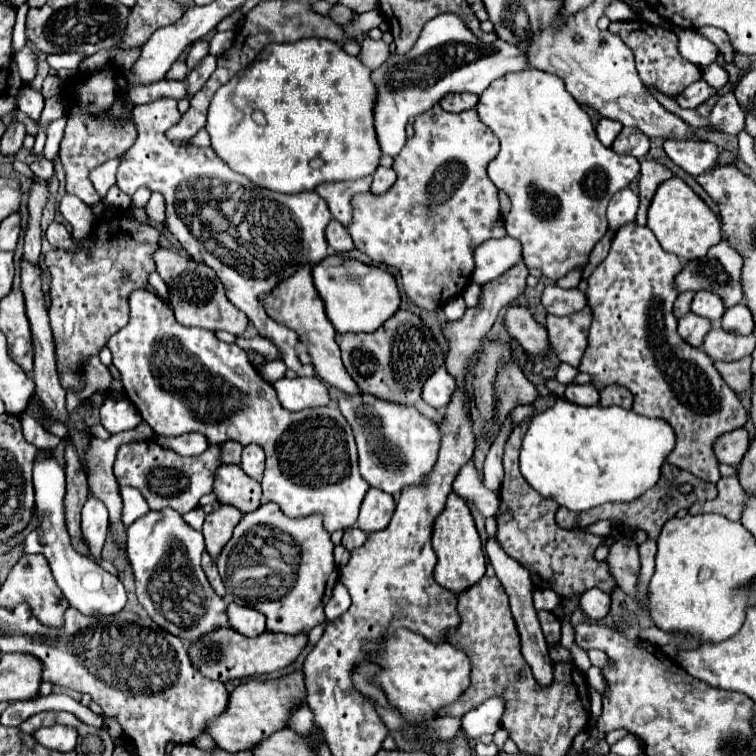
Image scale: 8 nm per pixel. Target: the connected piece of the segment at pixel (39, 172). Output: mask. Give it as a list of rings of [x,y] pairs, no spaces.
[[[45,158],[32,162],[29,167],[36,176],[47,181],[50,181],[55,173],[54,164]]]

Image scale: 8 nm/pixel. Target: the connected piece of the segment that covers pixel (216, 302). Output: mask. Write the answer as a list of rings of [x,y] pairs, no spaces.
[[[159,248],[155,252],[155,264],[157,264],[157,272],[163,278],[163,282],[169,288],[169,300],[171,300],[171,308],[175,312],[175,318],[183,324],[183,326],[197,326],[197,328],[205,328],[205,330],[225,330],[231,334],[241,334],[247,326],[247,316],[243,312],[237,310],[237,306],[233,306],[223,290],[223,284],[219,282],[217,274],[201,264],[195,262],[193,258],[187,258],[175,250],[169,248]]]

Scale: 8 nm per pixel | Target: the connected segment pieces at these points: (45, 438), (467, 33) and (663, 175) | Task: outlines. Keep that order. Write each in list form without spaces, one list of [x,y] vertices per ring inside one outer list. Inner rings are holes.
[[[25,412],[20,415],[20,421],[25,439],[37,448],[52,449],[61,442],[61,438],[45,430],[39,422]]]
[[[439,14],[423,26],[415,46],[407,54],[391,52],[391,56],[371,72],[371,80],[377,88],[373,116],[381,152],[389,156],[399,154],[405,144],[405,126],[409,116],[425,114],[447,94],[483,94],[495,78],[521,68],[527,68],[527,60],[523,58],[523,50],[517,46],[503,40],[485,44],[457,14]]]
[[[643,160],[641,162],[641,180],[639,180],[639,210],[637,210],[637,218],[635,222],[639,226],[645,226],[647,222],[647,208],[651,204],[651,198],[655,194],[655,190],[659,188],[661,182],[669,180],[673,176],[671,170],[667,170],[663,164],[655,162],[655,160]]]

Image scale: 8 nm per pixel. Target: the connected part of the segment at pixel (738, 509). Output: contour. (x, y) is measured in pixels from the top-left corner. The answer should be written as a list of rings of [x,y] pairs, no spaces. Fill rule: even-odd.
[[[737,476],[721,478],[721,482],[717,484],[717,490],[719,490],[719,494],[715,500],[703,502],[703,504],[693,504],[689,508],[689,514],[715,512],[715,514],[723,514],[729,520],[741,520],[747,496],[745,496],[745,490],[739,486]]]

